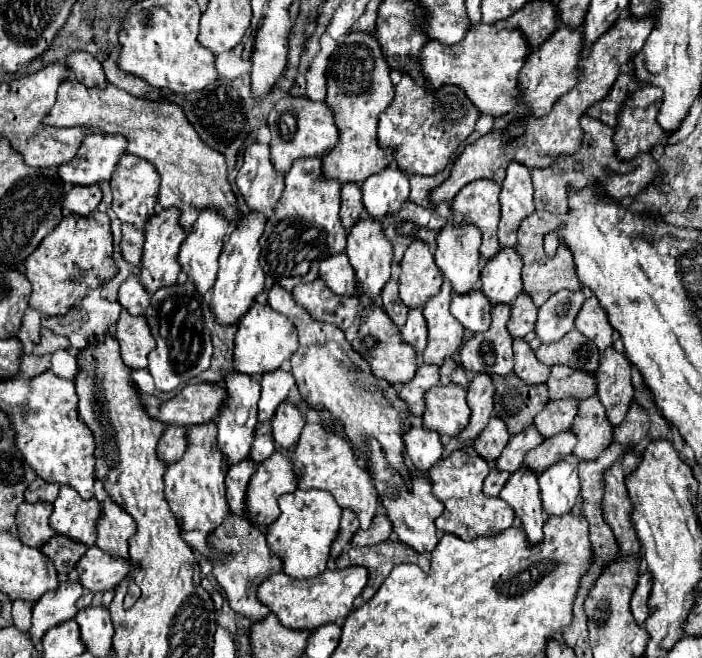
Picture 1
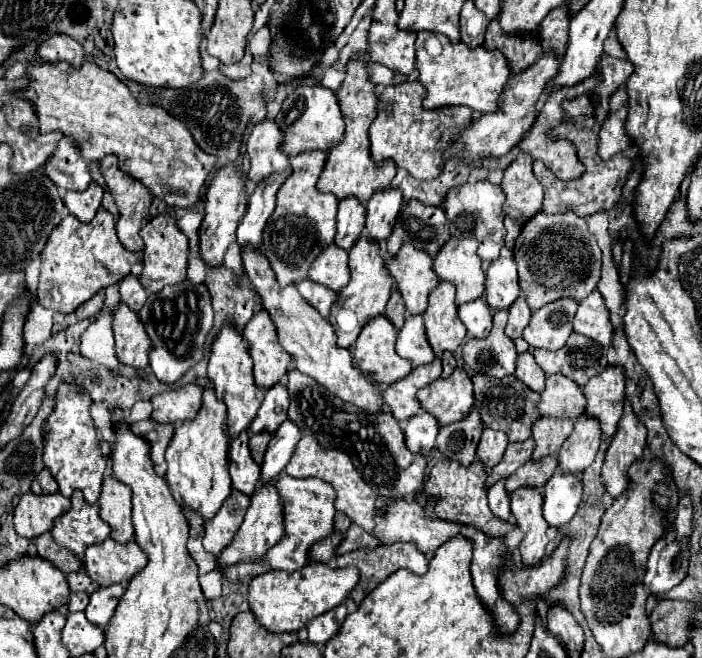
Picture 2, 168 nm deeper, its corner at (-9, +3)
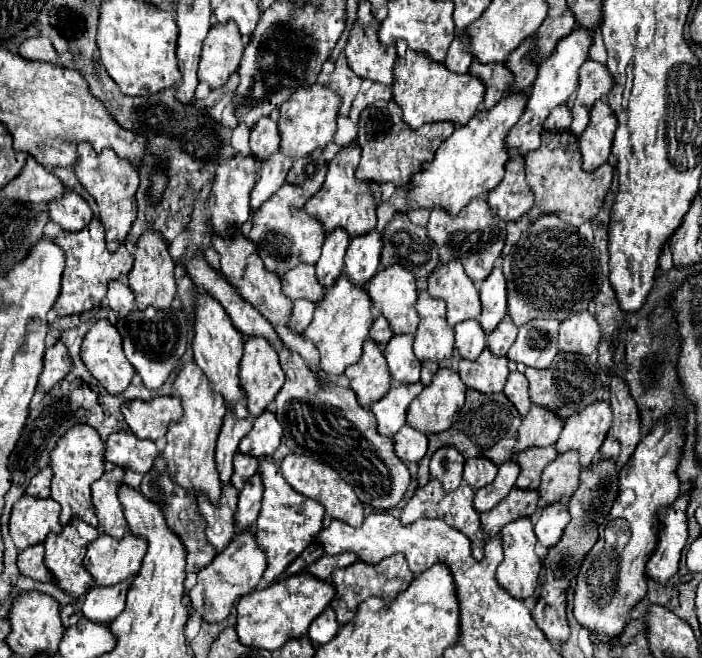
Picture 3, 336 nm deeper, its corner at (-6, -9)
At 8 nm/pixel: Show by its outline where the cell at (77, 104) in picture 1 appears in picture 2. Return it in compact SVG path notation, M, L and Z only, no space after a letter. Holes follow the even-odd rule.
M54 34L40 44L38 56L82 66L72 68L68 64L46 62L26 68L32 84L24 90L24 96L36 104L40 132L62 130L66 136L74 136L86 160L102 160L106 154L118 154L120 168L138 178L168 206L190 208L202 200L208 174L218 158L206 154L196 144L184 120L174 118L158 104L140 104L122 80L96 66L94 60L86 60L84 46L66 34Z

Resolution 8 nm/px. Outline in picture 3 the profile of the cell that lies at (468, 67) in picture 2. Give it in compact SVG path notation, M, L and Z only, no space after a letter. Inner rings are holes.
M403 40L395 42L397 48L397 60L393 66L393 100L403 110L403 122L407 122L411 128L423 126L423 122L441 122L449 120L455 124L467 124L471 116L477 112L485 86L481 80L469 76L469 74L453 74L445 70L443 64L437 64L429 60L425 54L413 52L407 48Z

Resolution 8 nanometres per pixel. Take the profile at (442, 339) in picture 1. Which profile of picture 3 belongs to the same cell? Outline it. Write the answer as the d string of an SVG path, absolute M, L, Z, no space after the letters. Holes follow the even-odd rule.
M425 288L417 292L415 310L419 314L419 328L415 332L415 356L419 360L447 360L455 348L453 328L445 320L445 302L429 296Z

